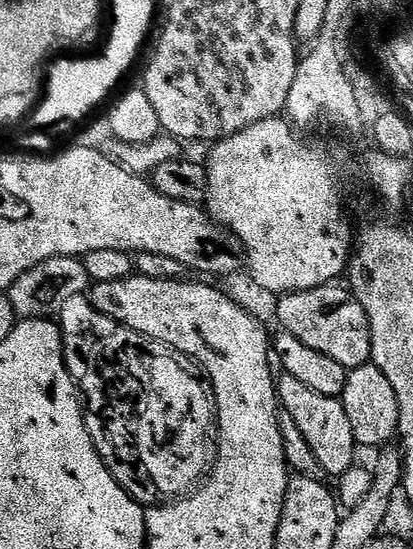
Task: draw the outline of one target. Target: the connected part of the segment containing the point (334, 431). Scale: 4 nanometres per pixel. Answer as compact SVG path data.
M282 373L274 376L275 381L275 398L278 406L293 421L297 421L297 429L301 429L301 434L305 437L313 457L317 457L320 468L334 477L341 477L353 466L351 459L357 450L355 434L349 425L349 417L345 417L345 409L342 402L334 395L317 393L309 389L309 385L301 385L297 377L284 375Z

